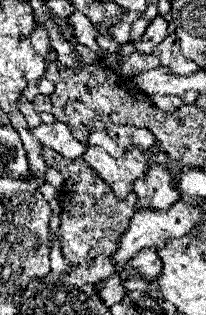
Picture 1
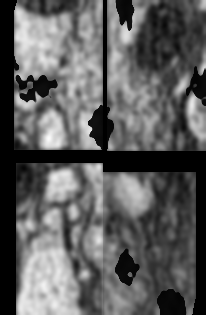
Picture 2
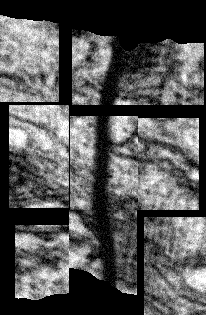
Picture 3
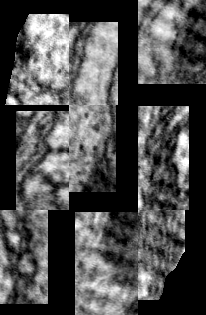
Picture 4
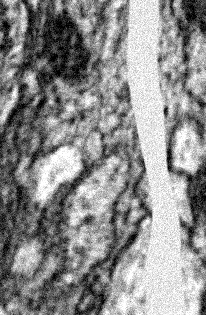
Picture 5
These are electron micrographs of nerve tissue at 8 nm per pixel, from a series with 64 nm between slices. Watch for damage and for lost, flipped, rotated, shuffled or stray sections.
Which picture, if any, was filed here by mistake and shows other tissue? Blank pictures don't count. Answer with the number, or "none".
1

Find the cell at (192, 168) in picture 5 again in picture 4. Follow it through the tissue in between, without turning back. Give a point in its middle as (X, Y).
(67, 135)

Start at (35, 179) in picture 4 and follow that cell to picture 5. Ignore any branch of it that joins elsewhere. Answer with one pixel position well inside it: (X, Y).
(133, 307)

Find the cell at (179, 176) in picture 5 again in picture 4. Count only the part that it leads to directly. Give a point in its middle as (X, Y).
(65, 167)

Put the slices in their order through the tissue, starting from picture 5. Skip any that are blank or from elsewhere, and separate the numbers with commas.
5, 2, 3, 4

